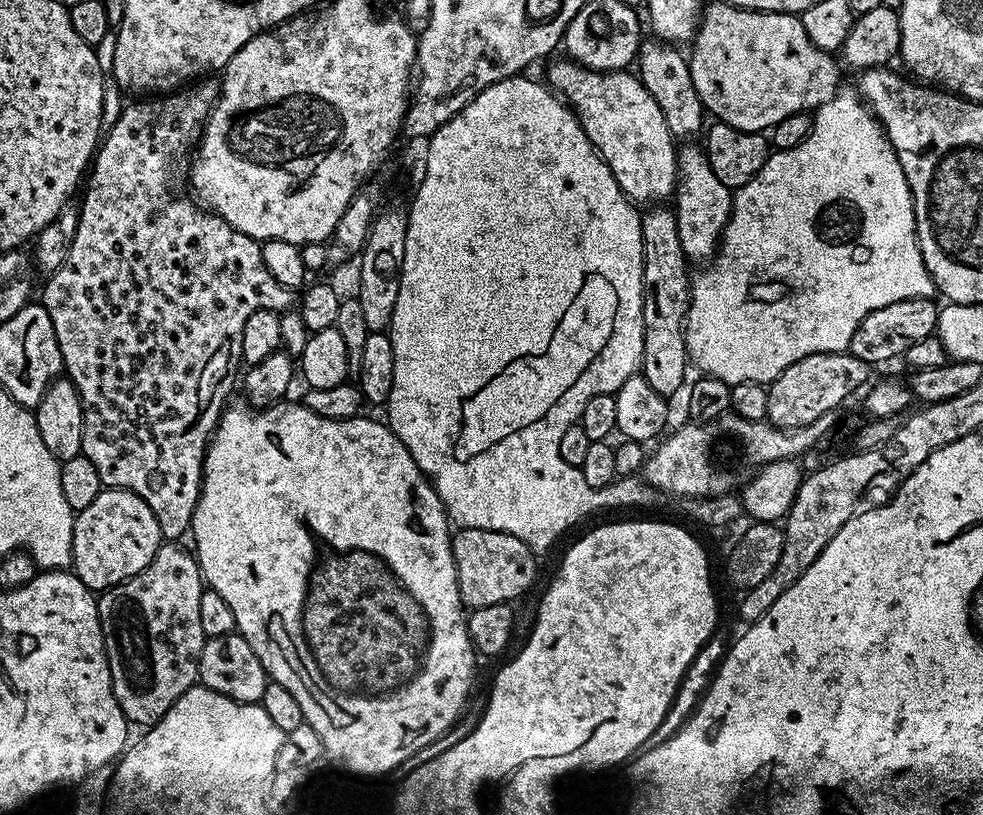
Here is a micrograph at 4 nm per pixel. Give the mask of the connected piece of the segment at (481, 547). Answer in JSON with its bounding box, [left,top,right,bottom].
[452,528,537,610]

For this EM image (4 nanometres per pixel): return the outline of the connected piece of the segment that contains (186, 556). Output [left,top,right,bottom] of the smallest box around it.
[98,542,206,726]

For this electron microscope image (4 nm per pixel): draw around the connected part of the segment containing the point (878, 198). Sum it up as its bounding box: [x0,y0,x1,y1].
[684,91,933,386]

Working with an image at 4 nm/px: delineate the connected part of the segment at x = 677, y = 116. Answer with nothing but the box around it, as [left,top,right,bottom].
[634,38,706,138]

